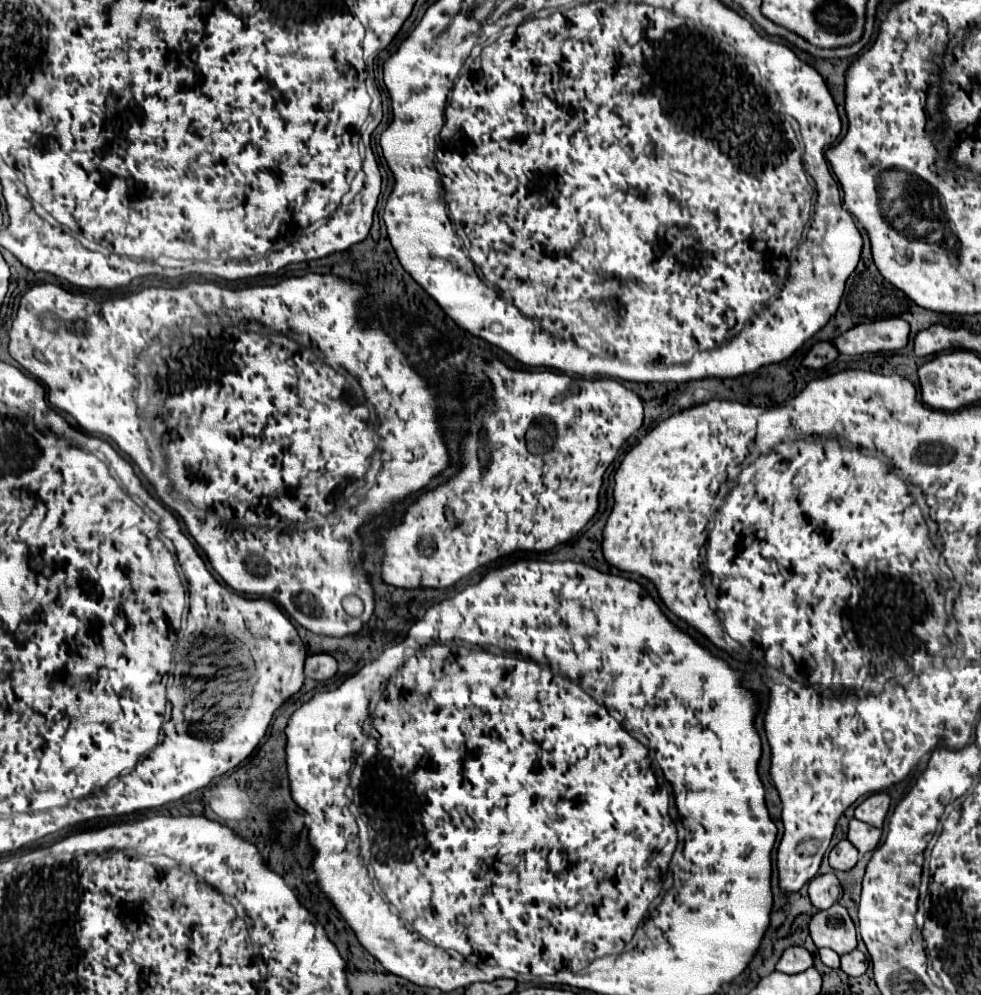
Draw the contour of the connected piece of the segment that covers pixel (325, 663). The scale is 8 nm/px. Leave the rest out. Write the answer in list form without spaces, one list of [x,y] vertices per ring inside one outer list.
[[[327,653],[309,655],[305,659],[305,675],[311,679],[325,681],[325,679],[331,679],[335,673],[337,673],[337,661]]]

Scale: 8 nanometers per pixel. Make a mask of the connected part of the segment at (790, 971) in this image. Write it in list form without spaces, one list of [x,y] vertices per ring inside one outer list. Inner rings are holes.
[[[789,947],[779,959],[775,971],[781,971],[785,975],[797,975],[809,967],[813,967],[813,957],[809,955],[809,951],[803,947]]]

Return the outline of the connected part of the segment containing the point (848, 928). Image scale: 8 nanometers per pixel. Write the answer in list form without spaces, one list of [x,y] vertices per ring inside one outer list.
[[[833,905],[831,909],[817,911],[809,923],[809,935],[817,949],[827,947],[845,955],[857,947],[857,931],[845,907]]]

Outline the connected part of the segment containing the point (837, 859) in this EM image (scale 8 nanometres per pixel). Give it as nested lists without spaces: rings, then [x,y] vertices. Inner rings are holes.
[[[843,839],[831,849],[829,865],[837,871],[849,871],[851,867],[855,867],[857,857],[859,857],[859,851],[847,839]]]

